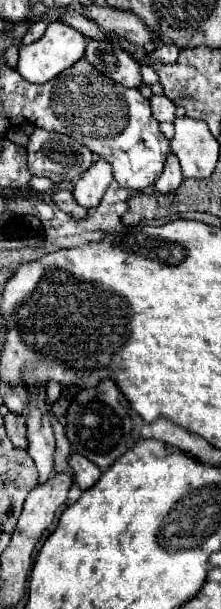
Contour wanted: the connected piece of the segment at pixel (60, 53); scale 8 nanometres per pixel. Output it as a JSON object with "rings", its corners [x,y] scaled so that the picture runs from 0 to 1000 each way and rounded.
{"rings":[[[226,36],[181,66],[163,66],[136,76],[90,76],[90,95],[81,95],[72,115],[127,135],[199,138],[235,131],[244,125],[262,125],[281,115],[335,108],[335,102],[380,95],[380,85],[389,85],[389,62],[353,49],[326,49],[317,43],[290,43],[281,36]]]}

